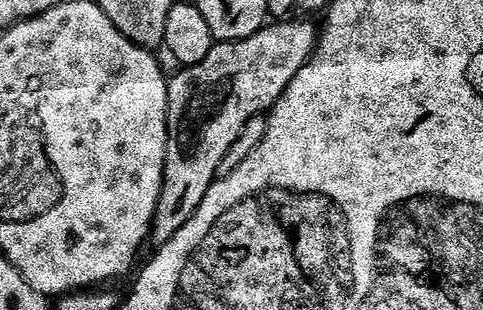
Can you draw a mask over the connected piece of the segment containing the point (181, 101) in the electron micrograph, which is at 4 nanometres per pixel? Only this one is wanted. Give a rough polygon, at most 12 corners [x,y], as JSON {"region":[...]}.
{"region":[[280,19],[168,82],[150,241],[198,211],[226,151],[312,58]]}

